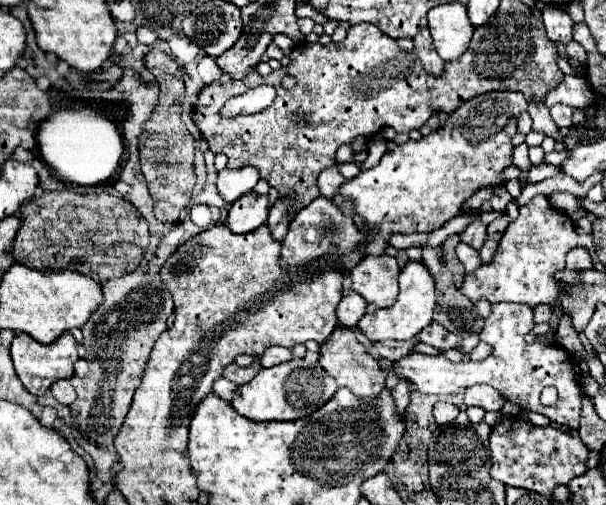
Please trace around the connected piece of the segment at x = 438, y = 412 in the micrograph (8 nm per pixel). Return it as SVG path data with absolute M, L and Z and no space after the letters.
M435 403L433 415L435 415L435 421L439 425L447 425L459 415L459 409L455 405L451 405L451 403Z

